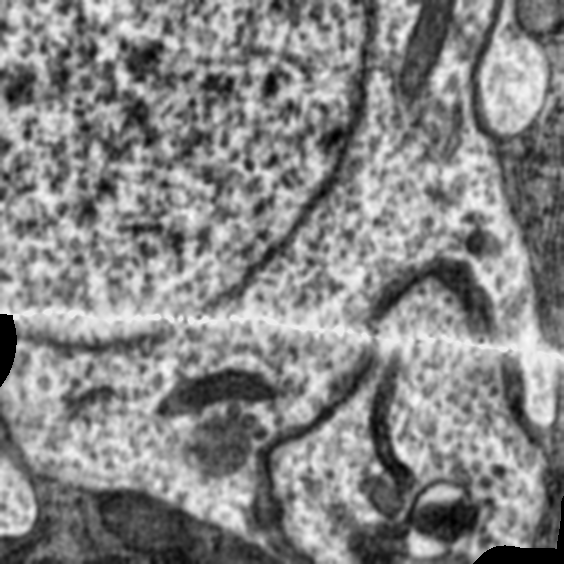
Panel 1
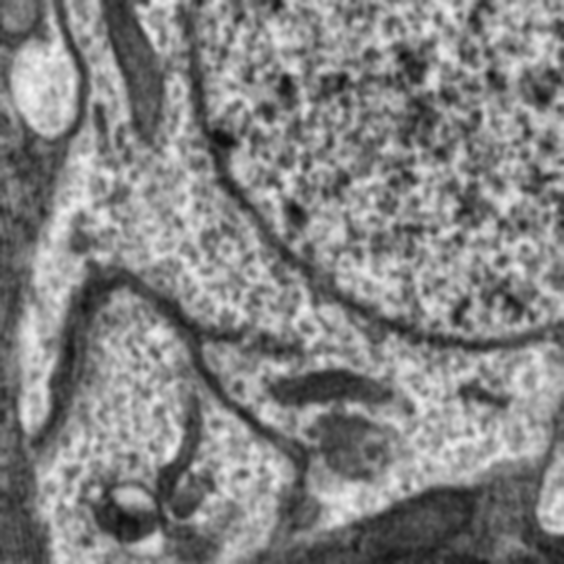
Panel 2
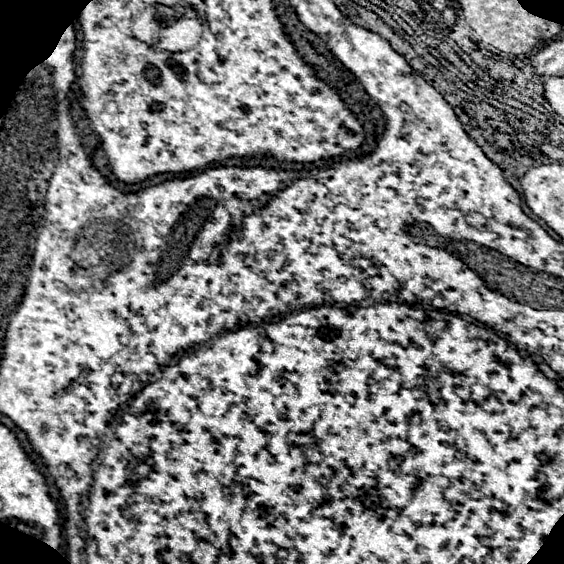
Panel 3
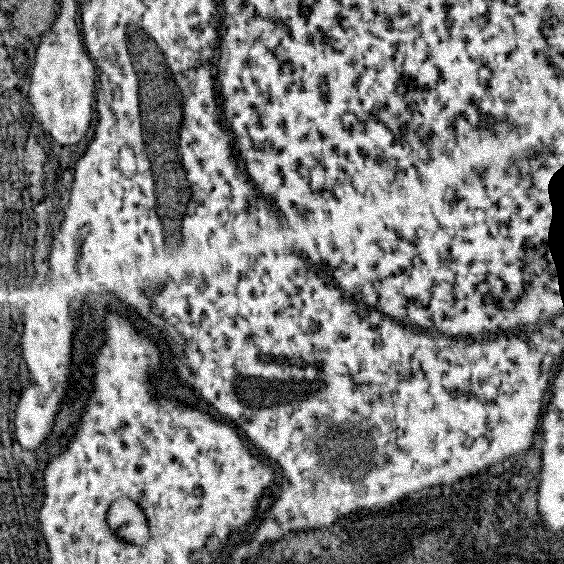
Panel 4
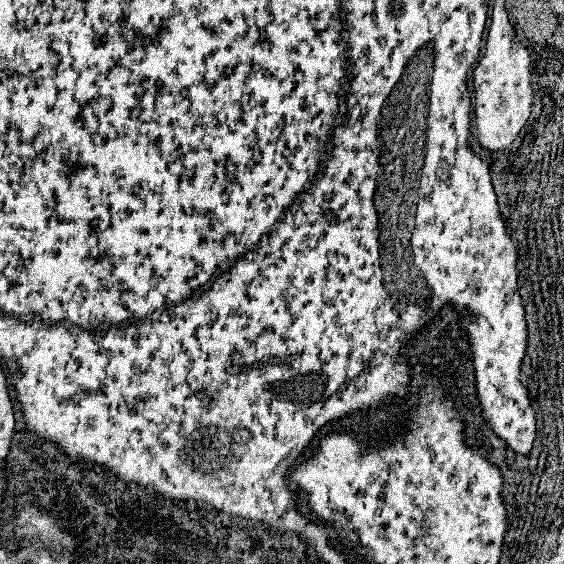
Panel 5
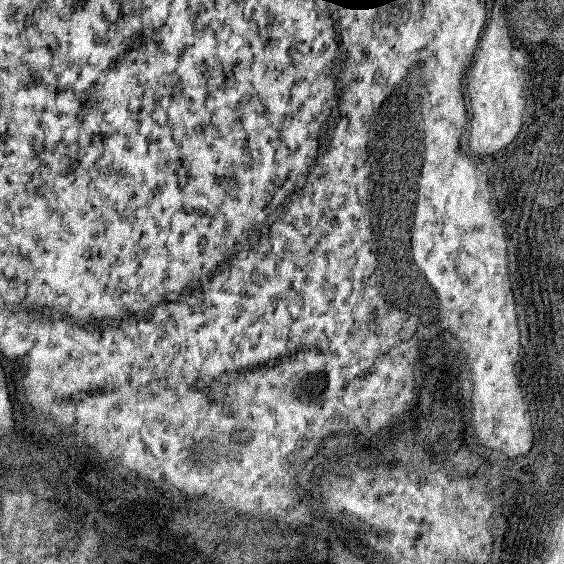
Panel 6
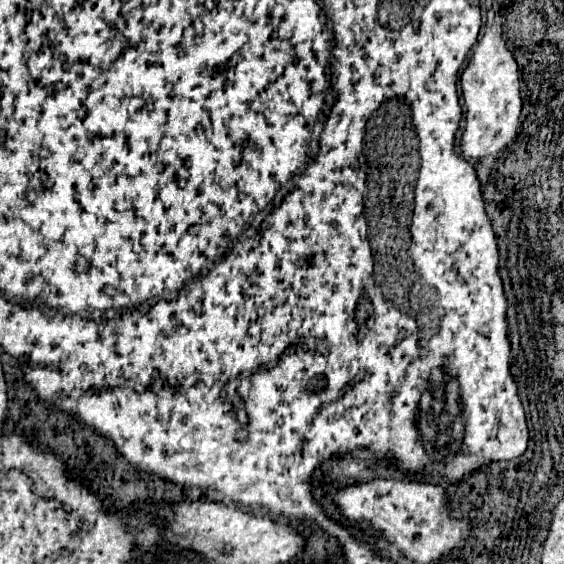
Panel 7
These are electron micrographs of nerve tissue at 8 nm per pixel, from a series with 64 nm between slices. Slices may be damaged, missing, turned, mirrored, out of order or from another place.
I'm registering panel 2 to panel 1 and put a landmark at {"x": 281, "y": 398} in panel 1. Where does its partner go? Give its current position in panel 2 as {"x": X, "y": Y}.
{"x": 291, "y": 398}

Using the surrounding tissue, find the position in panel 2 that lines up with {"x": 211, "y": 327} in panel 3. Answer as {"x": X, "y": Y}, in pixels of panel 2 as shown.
{"x": 358, "y": 314}

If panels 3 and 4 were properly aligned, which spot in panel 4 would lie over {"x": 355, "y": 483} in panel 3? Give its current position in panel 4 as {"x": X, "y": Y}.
{"x": 412, "y": 105}

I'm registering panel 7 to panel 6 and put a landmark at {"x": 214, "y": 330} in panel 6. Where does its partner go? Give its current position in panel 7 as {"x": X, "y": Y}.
{"x": 214, "y": 330}

